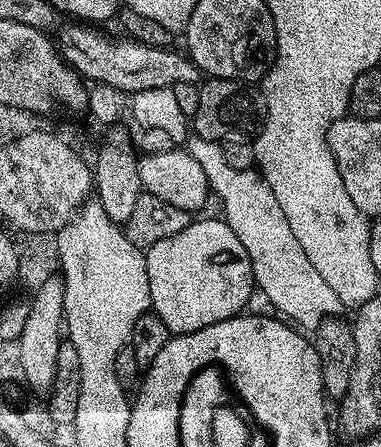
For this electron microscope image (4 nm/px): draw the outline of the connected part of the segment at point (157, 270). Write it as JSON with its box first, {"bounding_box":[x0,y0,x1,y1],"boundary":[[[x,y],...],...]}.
{"bounding_box":[146,218,254,335],"boundary":[[[204,218],[201,222],[200,219],[193,220],[186,228],[182,228],[182,232],[166,236],[166,240],[158,240],[158,244],[146,251],[146,272],[152,301],[150,310],[160,317],[162,324],[166,324],[169,335],[193,334],[210,324],[237,317],[254,295],[250,256],[246,256],[242,240],[234,236],[228,223],[216,218]]]}

